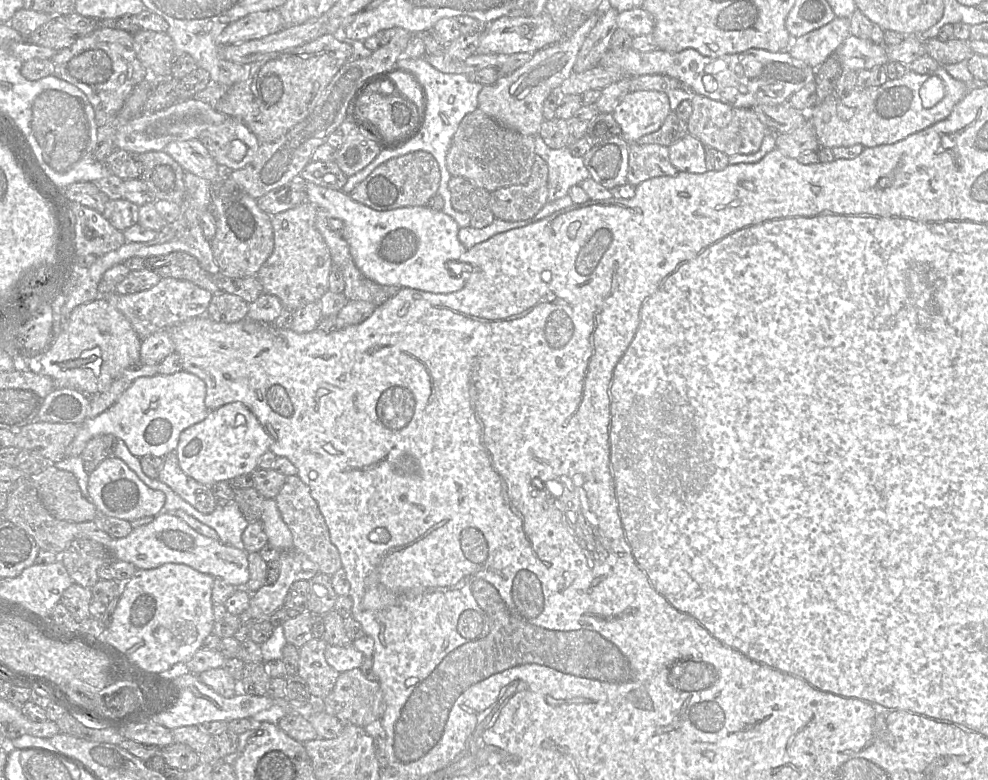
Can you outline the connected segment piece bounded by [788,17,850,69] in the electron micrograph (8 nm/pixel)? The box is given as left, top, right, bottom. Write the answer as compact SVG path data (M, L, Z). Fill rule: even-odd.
M835 17L828 24L794 38L788 53L816 69L836 52L849 35L849 19Z

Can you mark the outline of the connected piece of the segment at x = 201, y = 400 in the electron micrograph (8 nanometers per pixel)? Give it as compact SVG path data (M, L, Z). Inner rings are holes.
M185 370L139 377L111 407L95 418L86 418L79 425L76 436L66 449L66 457L80 456L88 441L102 434L111 434L123 440L129 451L139 458L165 457L176 451L183 430L208 416L210 410L205 405L205 397L205 382Z

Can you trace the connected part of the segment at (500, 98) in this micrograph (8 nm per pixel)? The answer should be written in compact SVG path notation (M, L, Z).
M599 14L588 15L587 19L566 38L536 51L522 67L511 74L506 74L494 84L485 85L478 95L478 108L509 129L527 136L535 137L538 135L541 124L545 120L543 116L544 101L553 91L558 91L561 84L573 73L573 67L580 49L591 30L597 24Z

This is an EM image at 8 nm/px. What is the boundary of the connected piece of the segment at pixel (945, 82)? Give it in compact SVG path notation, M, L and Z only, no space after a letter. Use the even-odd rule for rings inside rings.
M942 65L933 73L925 75L917 74L908 69L901 78L888 80L881 86L869 88L856 87L844 97L834 97L831 95L826 100L819 101L805 114L815 130L819 147L833 148L836 146L859 144L864 148L871 148L896 143L911 134L922 131L944 120L965 97L968 91L968 87L962 81L950 76Z

